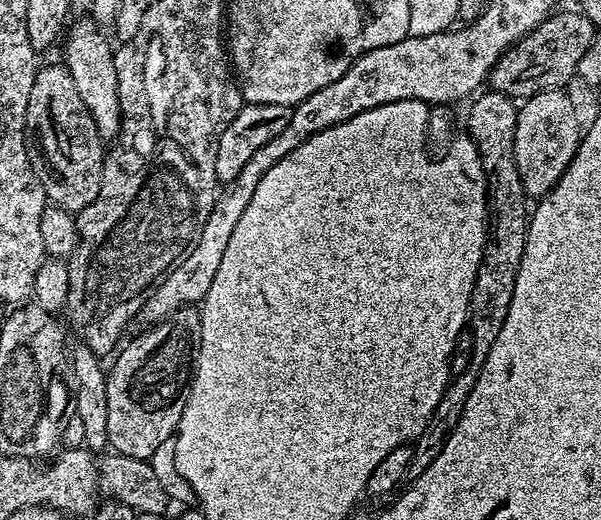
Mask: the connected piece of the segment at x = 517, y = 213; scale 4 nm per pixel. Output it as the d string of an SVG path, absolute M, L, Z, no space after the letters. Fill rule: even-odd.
M505 94L490 95L477 102L473 110L473 138L481 148L485 188L489 196L489 213L491 221L487 226L487 237L483 256L479 264L479 272L475 276L475 288L469 301L469 321L467 334L473 337L473 363L469 370L454 377L449 387L443 392L443 400L439 400L439 408L431 416L425 433L417 439L415 446L419 451L421 470L431 468L431 460L439 456L444 448L449 433L459 424L463 408L467 404L467 396L471 396L471 388L475 388L477 374L487 360L487 352L491 352L491 344L499 337L499 328L503 328L503 320L507 320L507 308L511 308L511 296L515 292L515 276L519 272L519 264L523 260L525 247L525 228L527 225L527 195L523 188L523 180L519 176L517 161L511 151L513 135L513 112L519 108L518 103Z

